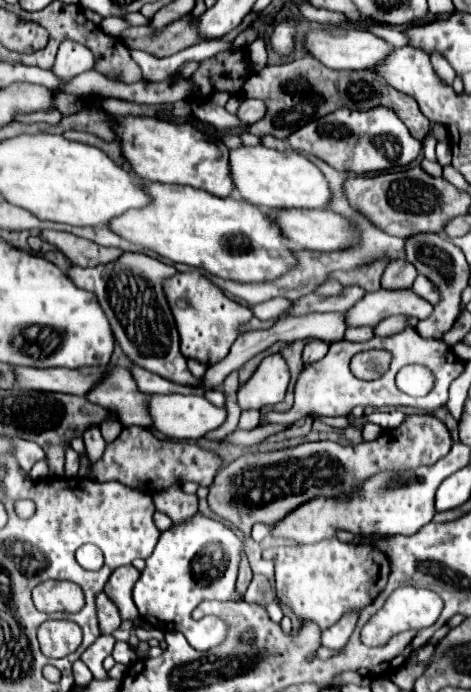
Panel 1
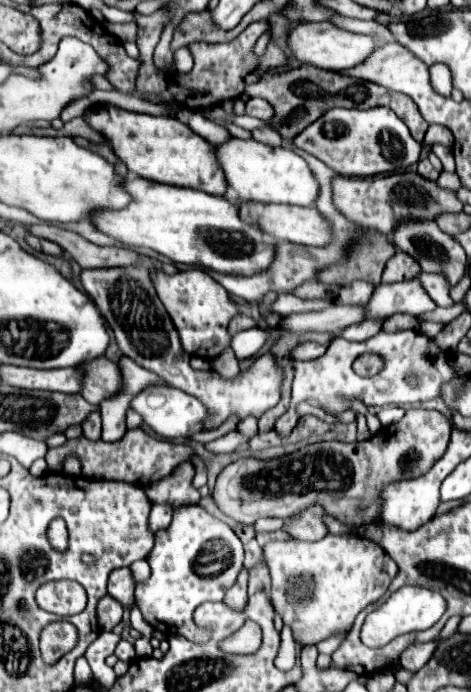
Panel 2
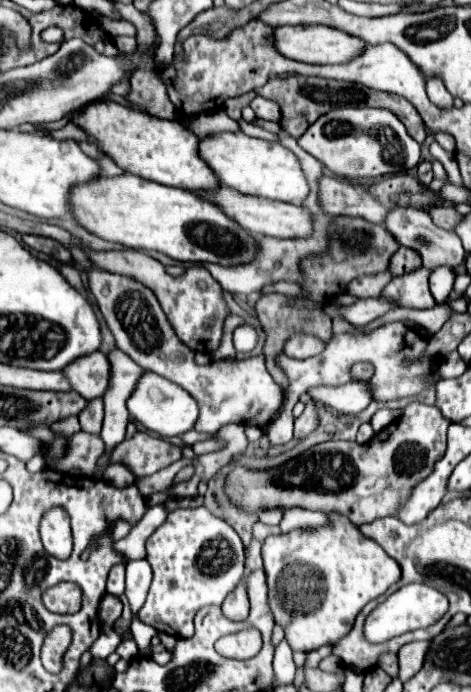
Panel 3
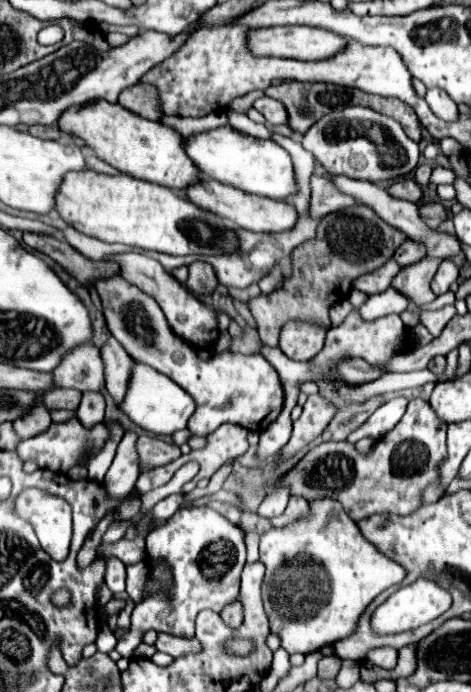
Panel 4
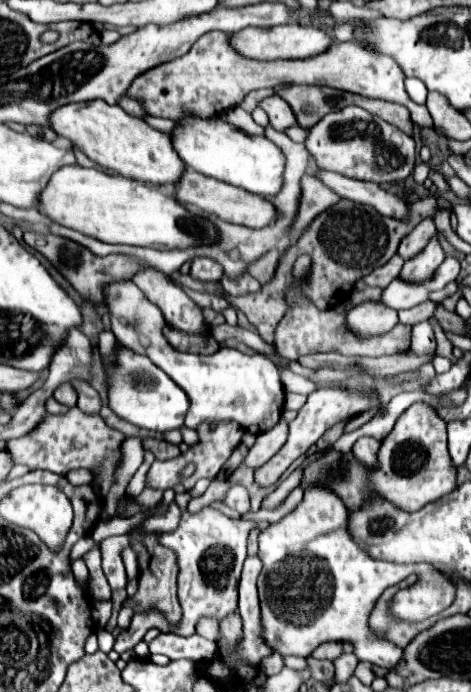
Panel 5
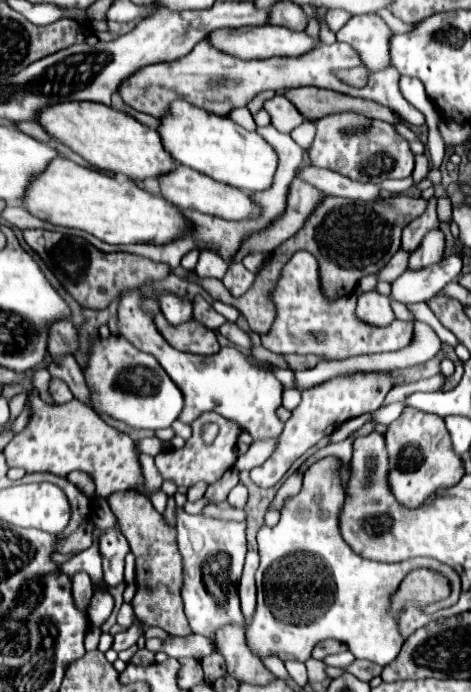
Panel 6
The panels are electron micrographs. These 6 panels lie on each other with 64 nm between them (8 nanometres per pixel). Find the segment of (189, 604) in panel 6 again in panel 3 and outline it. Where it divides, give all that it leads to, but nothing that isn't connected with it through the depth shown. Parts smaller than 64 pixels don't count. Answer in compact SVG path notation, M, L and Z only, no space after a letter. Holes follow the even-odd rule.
M206 506L178 508L146 540L146 560L154 570L148 598L136 618L158 632L194 636L194 616L202 606L220 606L244 578L244 544L236 530ZM128 638L128 640L122 640L122 642L120 642L120 646L116 648L116 652L118 652L124 660L130 660L130 658L134 658L134 656L138 654L138 646L136 646L136 642L134 642L132 638Z

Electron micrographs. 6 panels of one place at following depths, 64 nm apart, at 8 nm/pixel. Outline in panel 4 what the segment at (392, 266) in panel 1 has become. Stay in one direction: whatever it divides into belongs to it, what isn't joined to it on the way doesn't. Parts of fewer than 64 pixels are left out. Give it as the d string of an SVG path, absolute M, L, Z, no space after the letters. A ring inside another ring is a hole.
M406 238L404 244L400 244L400 248L396 250L394 254L394 260L400 264L400 266L408 266L408 264L414 264L416 260L422 260L426 256L426 246L424 242L416 242L412 238Z

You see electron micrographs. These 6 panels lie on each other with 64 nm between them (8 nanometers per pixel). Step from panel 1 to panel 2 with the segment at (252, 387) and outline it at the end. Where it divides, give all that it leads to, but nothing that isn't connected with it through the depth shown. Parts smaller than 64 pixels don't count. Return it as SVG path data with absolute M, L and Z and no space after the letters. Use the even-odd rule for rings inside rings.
M144 258L138 266L132 268L104 268L104 270L84 270L80 274L82 288L86 294L94 300L98 310L102 312L104 320L110 324L116 344L142 368L158 374L168 386L176 386L198 400L204 400L208 406L208 420L204 430L218 428L222 422L226 422L230 416L236 416L238 420L244 420L248 416L260 418L266 410L274 408L280 402L280 384L282 384L282 370L276 366L276 360L272 354L262 354L246 370L240 370L240 374L234 380L222 378L214 370L194 370L190 366L190 354L182 348L178 332L166 314L160 298L156 296L156 290L150 282L148 266L162 266L166 274L176 274L178 268L174 264L160 264L152 258Z

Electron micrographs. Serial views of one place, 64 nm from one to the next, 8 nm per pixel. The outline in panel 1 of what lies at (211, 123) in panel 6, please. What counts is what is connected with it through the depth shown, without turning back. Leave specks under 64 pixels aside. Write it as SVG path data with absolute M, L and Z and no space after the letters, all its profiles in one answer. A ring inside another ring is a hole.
M262 144L230 150L230 176L240 196L260 208L326 208L330 190L322 172L302 154L278 152Z

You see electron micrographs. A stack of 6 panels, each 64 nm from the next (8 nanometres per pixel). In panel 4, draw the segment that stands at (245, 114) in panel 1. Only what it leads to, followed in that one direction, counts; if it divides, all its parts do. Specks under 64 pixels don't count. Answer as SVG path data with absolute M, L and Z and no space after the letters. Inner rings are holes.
M268 96L260 98L260 100L254 102L254 108L256 108L258 112L262 112L264 118L266 118L272 126L288 124L288 112L286 112L284 104L278 102L278 100L274 100L274 98L268 98Z

